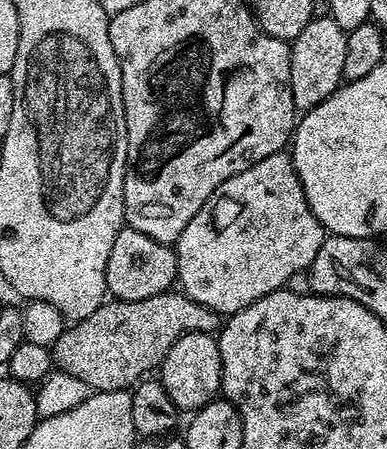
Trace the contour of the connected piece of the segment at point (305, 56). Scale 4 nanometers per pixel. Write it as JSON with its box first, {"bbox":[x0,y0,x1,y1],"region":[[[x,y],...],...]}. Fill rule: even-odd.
{"bbox":[291,16,347,109],"region":[[[330,16],[314,17],[297,34],[291,45],[291,89],[296,109],[316,108],[325,98],[329,98],[344,83],[345,50],[347,33],[333,22]]]}

